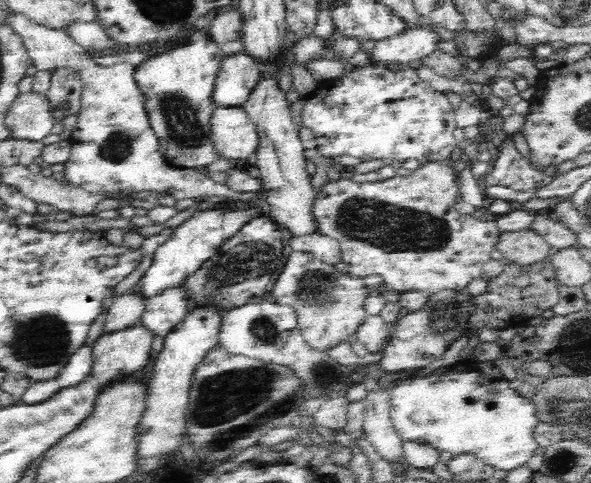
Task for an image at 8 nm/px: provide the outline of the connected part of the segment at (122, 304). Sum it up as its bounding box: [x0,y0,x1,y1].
[103,293,145,335]

